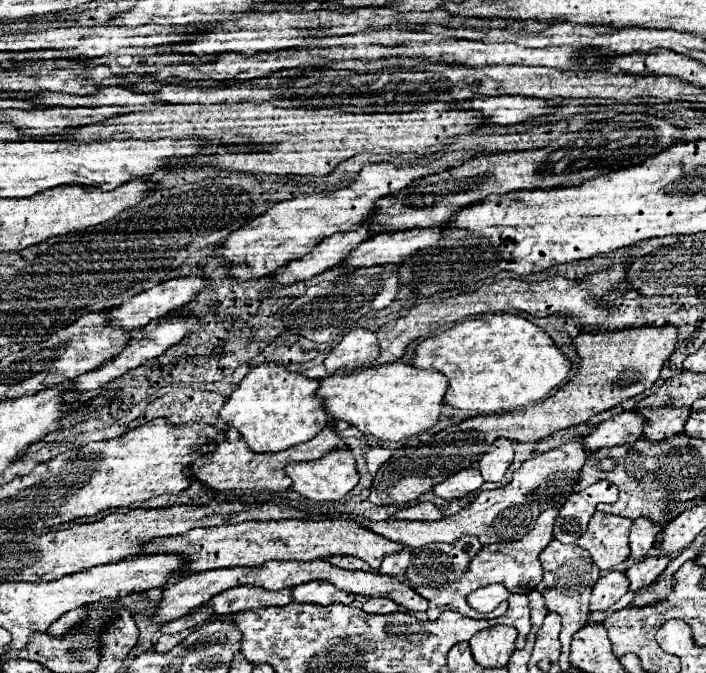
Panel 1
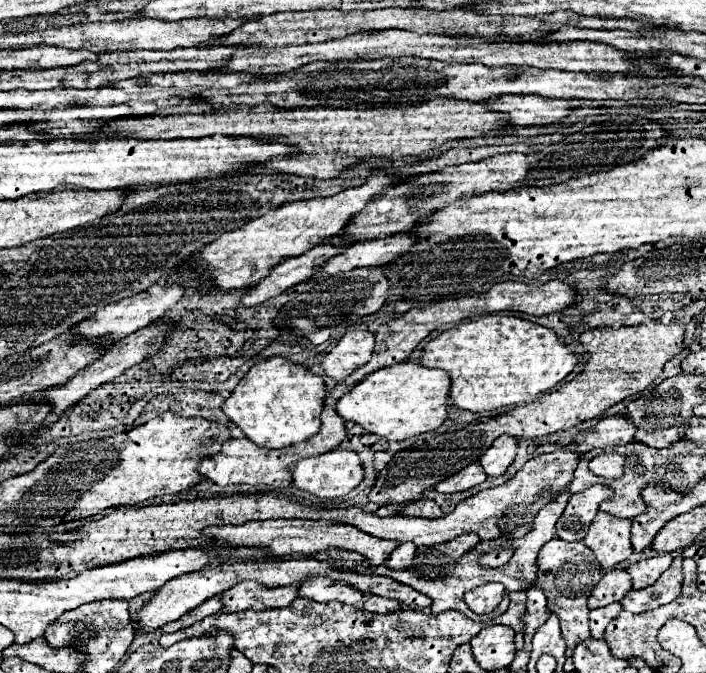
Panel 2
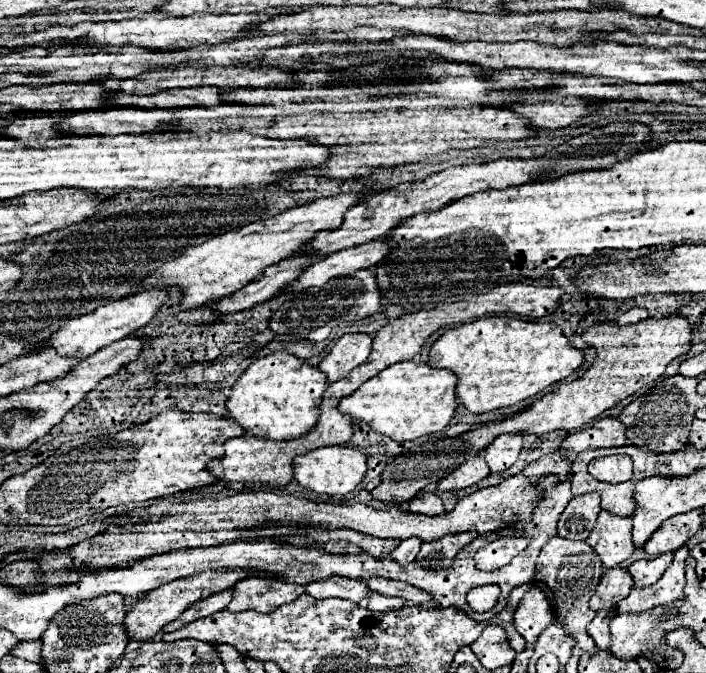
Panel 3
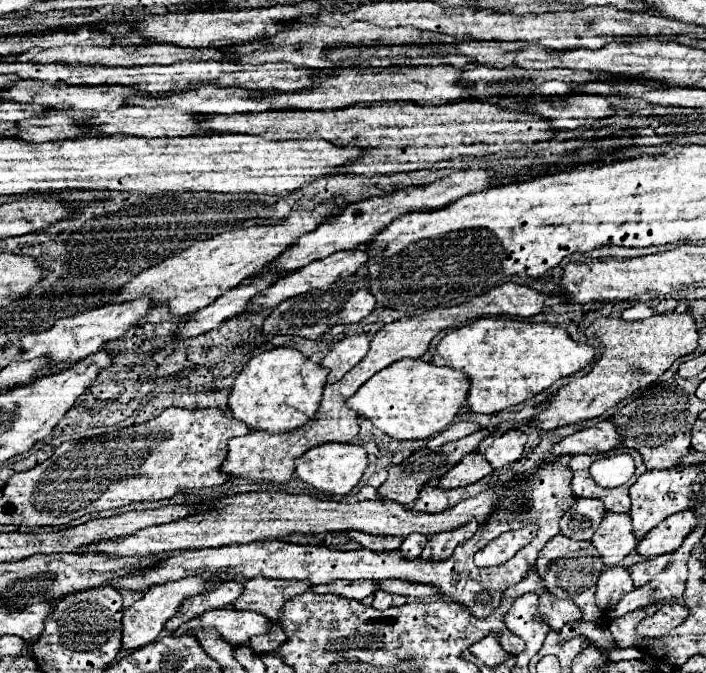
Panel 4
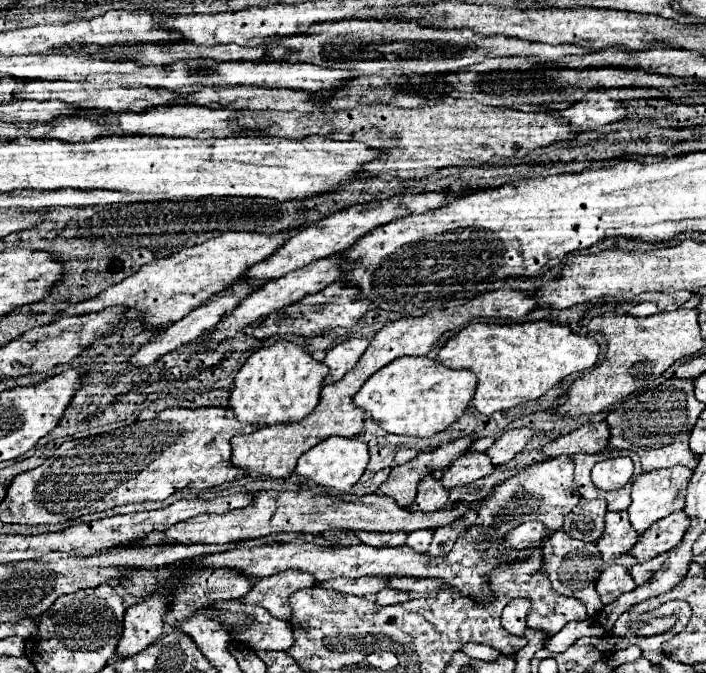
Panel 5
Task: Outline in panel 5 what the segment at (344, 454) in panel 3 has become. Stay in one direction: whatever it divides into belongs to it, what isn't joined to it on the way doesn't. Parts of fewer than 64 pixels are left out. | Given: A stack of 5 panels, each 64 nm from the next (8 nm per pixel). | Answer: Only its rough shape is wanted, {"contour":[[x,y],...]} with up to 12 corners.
{"contour":[[330,436],[298,458],[296,472],[348,492],[364,474],[364,442]]}

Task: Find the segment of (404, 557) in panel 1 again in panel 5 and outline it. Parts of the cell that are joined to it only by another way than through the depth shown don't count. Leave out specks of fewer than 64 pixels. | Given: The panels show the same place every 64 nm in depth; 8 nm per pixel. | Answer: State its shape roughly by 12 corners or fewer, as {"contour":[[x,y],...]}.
{"contour":[[430,528],[408,534],[406,546],[426,552],[432,542]]}

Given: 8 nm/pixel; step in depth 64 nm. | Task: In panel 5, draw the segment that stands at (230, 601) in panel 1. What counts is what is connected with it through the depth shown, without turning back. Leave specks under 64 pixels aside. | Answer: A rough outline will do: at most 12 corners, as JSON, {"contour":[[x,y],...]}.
{"contour":[[308,572],[256,580],[242,598],[290,620],[290,594],[312,586]]}

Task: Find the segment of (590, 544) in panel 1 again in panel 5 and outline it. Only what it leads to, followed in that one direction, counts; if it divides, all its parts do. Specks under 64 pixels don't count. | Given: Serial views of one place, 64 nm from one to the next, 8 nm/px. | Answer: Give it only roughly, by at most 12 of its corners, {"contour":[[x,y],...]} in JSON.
{"contour":[[608,512],[596,542],[602,560],[614,562],[638,540],[628,512]]}

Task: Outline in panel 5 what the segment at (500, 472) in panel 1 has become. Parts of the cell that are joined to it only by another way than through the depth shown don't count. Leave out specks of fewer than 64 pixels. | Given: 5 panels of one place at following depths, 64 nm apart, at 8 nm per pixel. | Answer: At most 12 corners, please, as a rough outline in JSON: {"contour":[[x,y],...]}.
{"contour":[[506,430],[486,450],[494,466],[510,462],[534,436]]}

